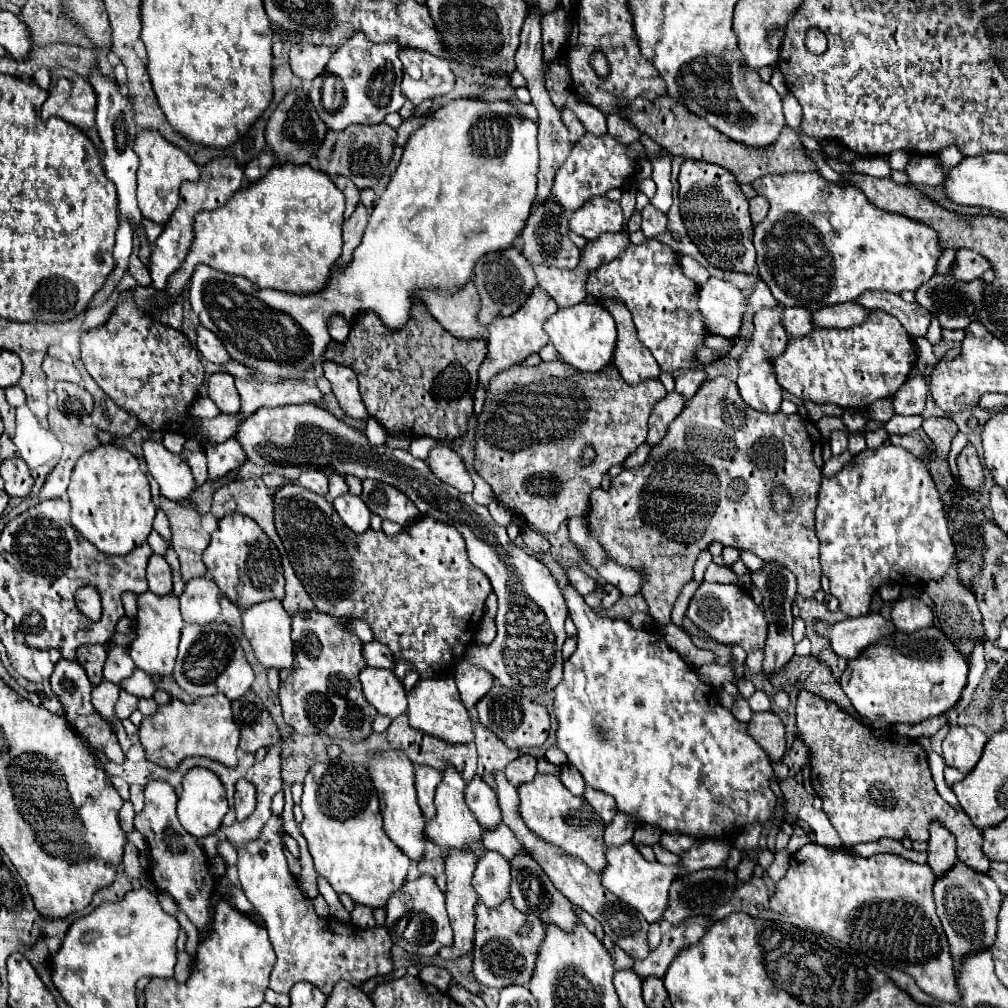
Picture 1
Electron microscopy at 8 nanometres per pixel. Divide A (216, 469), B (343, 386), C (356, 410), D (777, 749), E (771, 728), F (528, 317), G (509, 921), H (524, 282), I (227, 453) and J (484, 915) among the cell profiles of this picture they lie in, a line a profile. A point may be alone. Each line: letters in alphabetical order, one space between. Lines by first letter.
A I
B C
D E
F
G J
H

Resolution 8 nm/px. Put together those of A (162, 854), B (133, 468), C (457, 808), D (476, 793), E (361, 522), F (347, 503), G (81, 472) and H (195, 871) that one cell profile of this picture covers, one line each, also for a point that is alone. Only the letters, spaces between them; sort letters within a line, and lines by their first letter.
A H
B G
C
D
E F

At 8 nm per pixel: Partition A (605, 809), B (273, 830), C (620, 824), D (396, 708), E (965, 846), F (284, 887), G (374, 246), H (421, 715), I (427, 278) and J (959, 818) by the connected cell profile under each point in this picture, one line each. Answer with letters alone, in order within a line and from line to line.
A
B F
C
D
E J
G I
H

